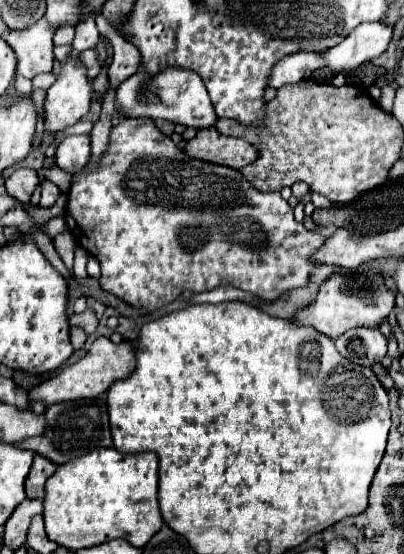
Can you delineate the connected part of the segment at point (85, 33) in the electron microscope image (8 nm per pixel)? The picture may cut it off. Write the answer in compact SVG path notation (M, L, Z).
M92 17L76 25L76 37L74 37L74 41L72 41L72 47L74 47L74 49L78 49L78 51L92 49L98 41L100 41L100 33L98 33L96 23L94 23Z

